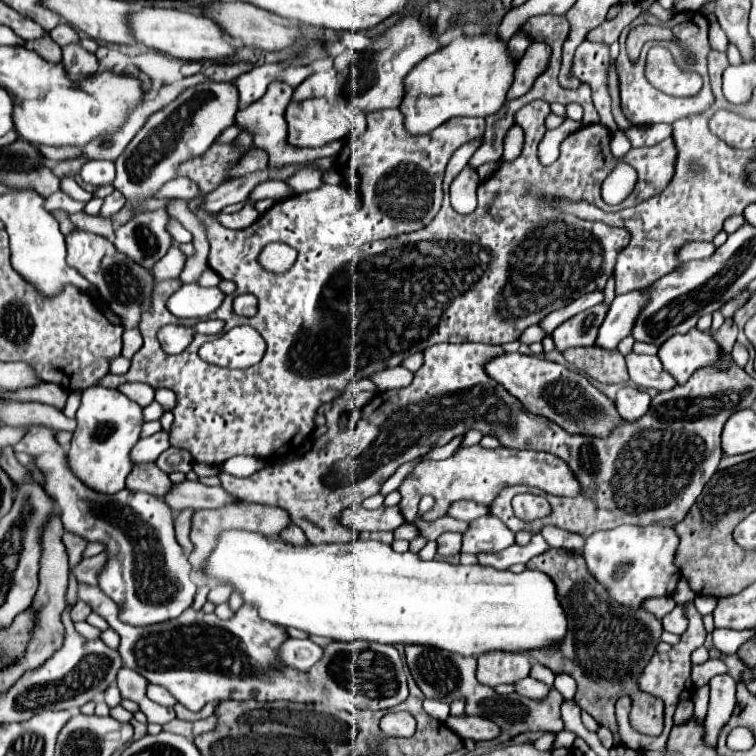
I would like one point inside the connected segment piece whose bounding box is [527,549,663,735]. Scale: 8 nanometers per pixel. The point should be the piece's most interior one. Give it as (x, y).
(607, 647)

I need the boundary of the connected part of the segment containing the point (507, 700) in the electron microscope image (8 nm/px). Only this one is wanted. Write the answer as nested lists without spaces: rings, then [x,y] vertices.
[[[407,645],[405,657],[407,657],[407,665],[409,665],[413,679],[417,681],[419,689],[423,691],[423,695],[427,699],[443,701],[447,705],[451,705],[457,699],[463,699],[467,713],[477,715],[477,717],[485,717],[485,719],[493,721],[495,725],[499,725],[499,729],[501,729],[499,737],[485,743],[489,749],[513,739],[519,733],[525,733],[525,731],[557,733],[563,729],[563,721],[561,721],[561,713],[559,713],[559,705],[563,703],[563,697],[559,695],[557,689],[553,689],[553,693],[543,703],[527,699],[527,697],[519,697],[517,693],[499,695],[495,689],[481,685],[475,679],[477,661],[473,657],[461,657],[455,653],[447,653],[447,651],[441,651],[435,647],[423,647],[423,645]]]

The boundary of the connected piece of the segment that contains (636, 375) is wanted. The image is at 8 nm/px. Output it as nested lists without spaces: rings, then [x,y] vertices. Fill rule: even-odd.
[[[629,353],[625,359],[627,359],[627,369],[629,369],[629,379],[637,387],[645,387],[645,389],[653,387],[657,391],[667,391],[675,387],[675,379],[663,371],[657,355]]]

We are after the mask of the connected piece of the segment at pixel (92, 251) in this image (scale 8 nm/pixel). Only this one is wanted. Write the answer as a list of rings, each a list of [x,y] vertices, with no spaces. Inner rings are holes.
[[[73,229],[65,237],[65,241],[67,241],[67,263],[71,267],[75,267],[87,281],[91,281],[99,289],[101,297],[121,317],[125,329],[137,327],[139,325],[139,317],[141,317],[143,309],[147,309],[149,295],[151,295],[153,285],[155,285],[153,275],[151,273],[147,275],[147,269],[143,269],[141,265],[137,265],[131,259],[127,259],[123,253],[119,253],[115,249],[115,245],[111,241],[107,241],[101,235],[95,235],[95,233],[89,233],[89,231],[81,231],[81,229]]]

